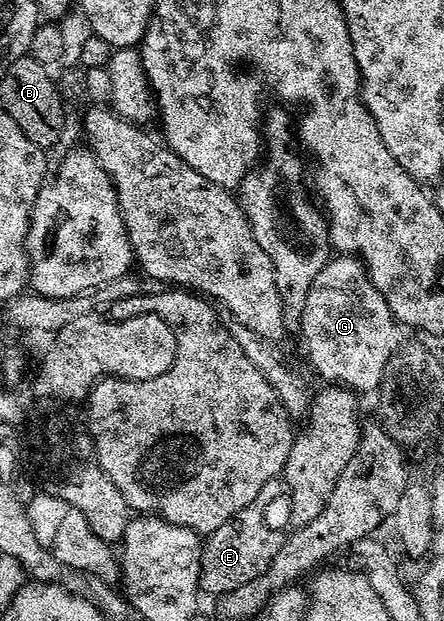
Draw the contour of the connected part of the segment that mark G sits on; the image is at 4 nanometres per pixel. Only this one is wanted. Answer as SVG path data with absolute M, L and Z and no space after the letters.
M337 255L317 273L302 312L300 332L307 339L307 353L314 369L326 382L355 393L374 392L383 369L401 344L399 324L384 296L368 277L360 259Z

